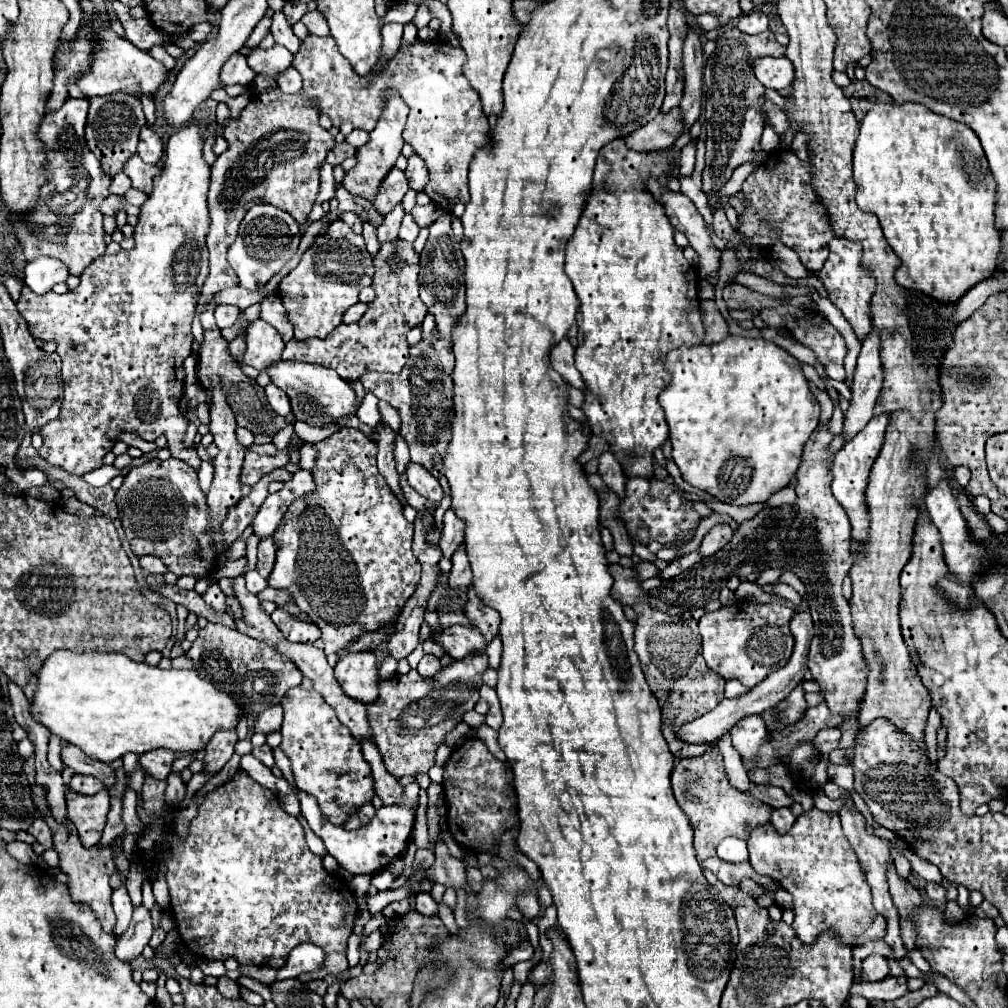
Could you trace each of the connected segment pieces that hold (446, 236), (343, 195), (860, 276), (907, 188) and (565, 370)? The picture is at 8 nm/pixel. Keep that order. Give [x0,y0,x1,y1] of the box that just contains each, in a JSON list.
[[420,214,466,344],[334,188,368,220],[816,236,876,340],[854,102,1000,302],[550,338,584,390]]

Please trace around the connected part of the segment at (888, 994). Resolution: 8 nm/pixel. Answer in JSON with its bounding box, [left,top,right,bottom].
[850,976,906,1000]

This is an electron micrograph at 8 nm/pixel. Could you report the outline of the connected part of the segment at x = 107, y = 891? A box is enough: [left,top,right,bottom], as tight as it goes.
[44,812,116,934]

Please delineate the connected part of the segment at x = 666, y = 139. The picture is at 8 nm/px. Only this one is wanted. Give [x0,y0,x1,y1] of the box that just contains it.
[624,108,682,152]

